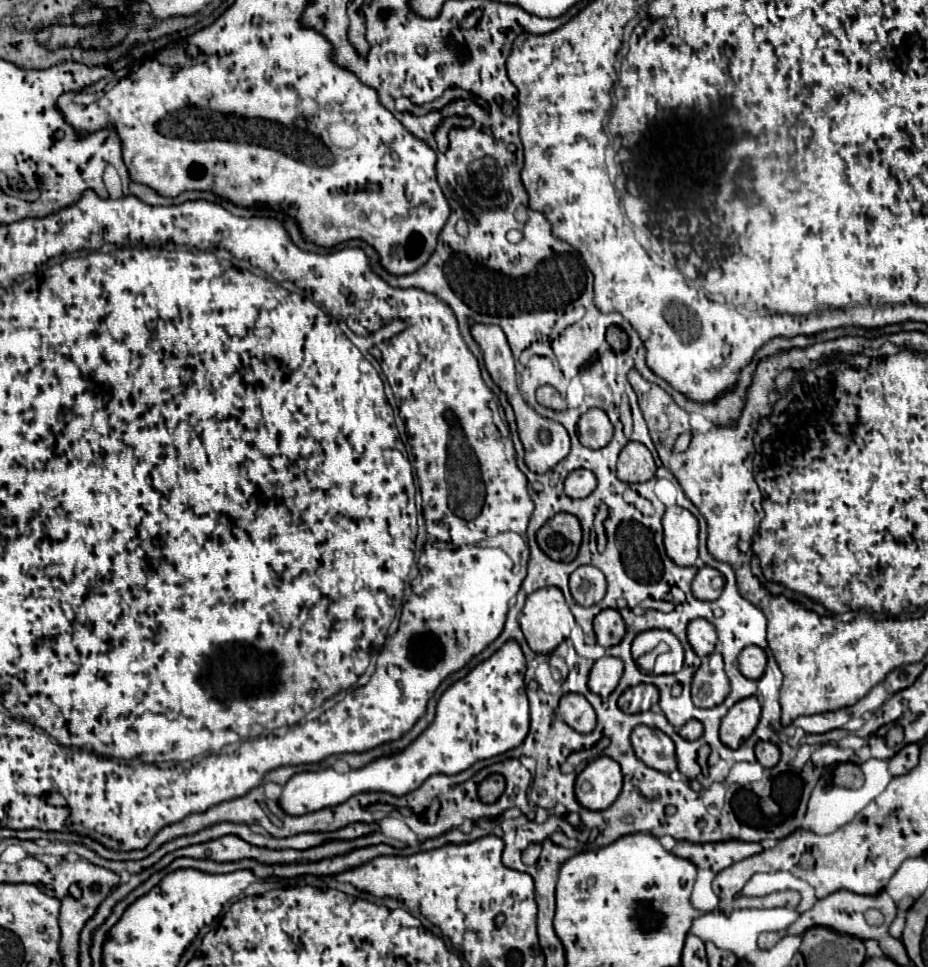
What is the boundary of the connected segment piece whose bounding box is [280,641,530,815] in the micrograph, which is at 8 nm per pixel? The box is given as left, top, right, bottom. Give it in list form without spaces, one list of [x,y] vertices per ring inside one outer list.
[[[506,641],[488,661],[476,665],[464,679],[456,681],[436,705],[432,725],[396,757],[380,757],[364,769],[336,773],[332,767],[316,773],[294,775],[280,793],[280,807],[288,815],[304,815],[334,807],[364,791],[380,791],[390,795],[406,795],[418,789],[430,775],[456,775],[466,771],[476,761],[496,757],[518,747],[530,727],[528,697],[524,687],[526,659],[516,641]]]

